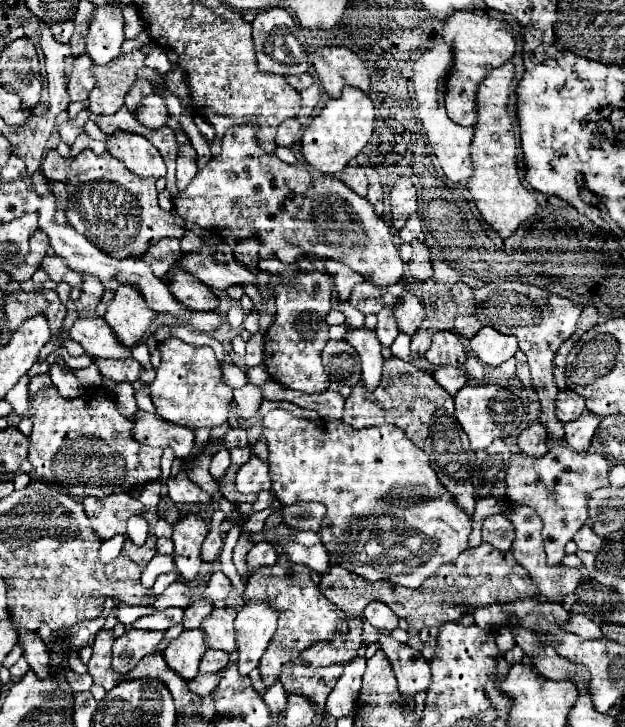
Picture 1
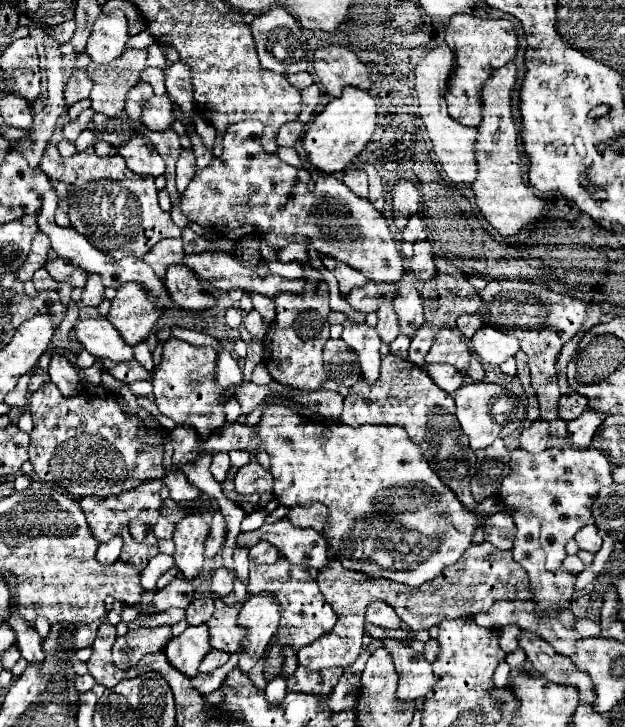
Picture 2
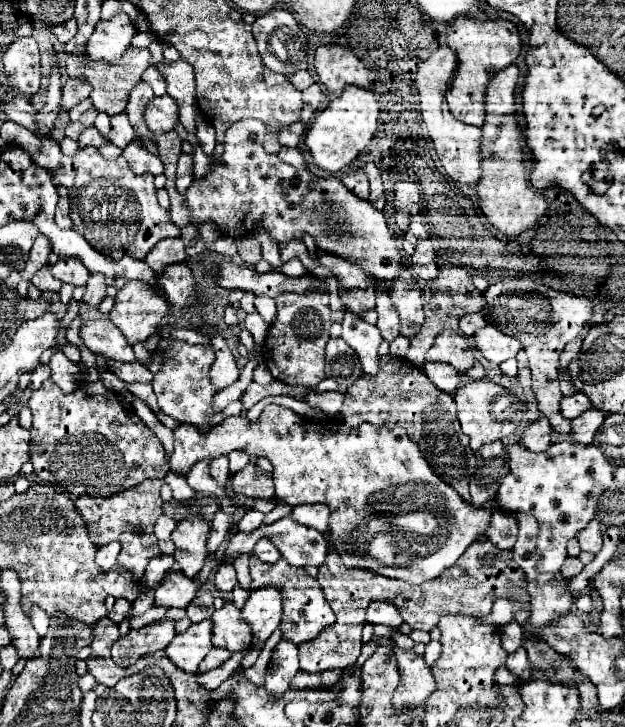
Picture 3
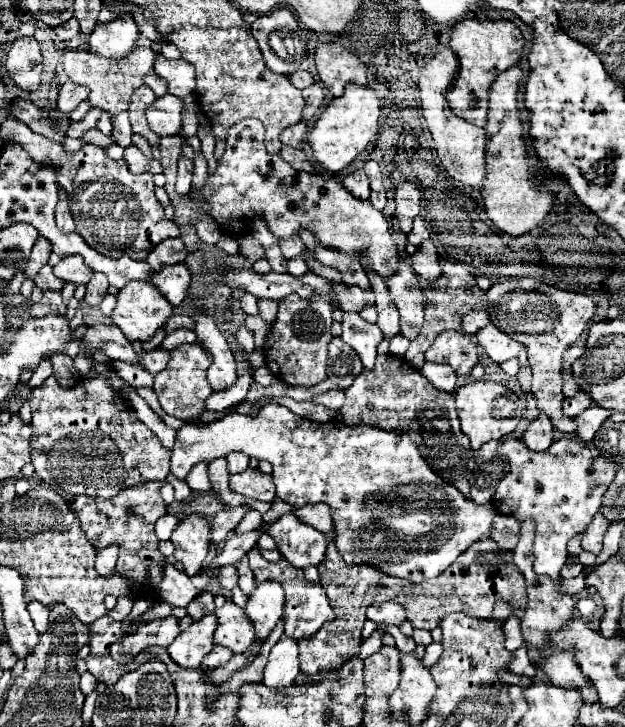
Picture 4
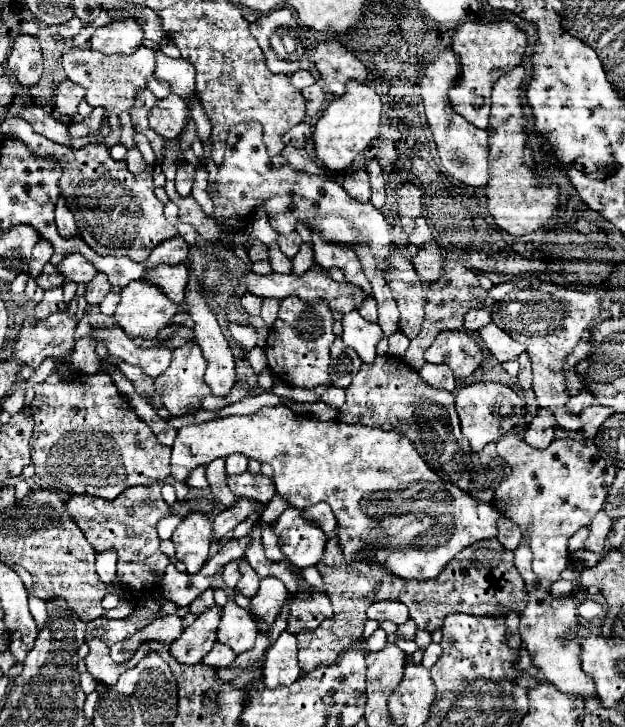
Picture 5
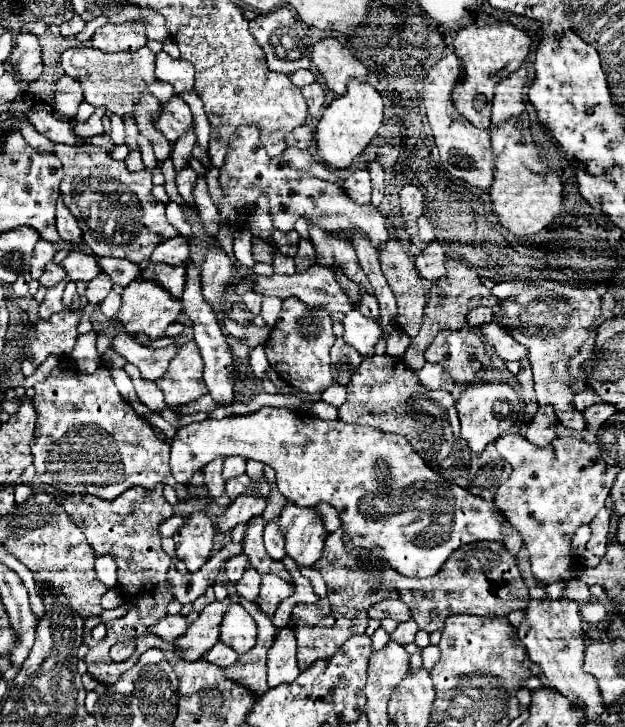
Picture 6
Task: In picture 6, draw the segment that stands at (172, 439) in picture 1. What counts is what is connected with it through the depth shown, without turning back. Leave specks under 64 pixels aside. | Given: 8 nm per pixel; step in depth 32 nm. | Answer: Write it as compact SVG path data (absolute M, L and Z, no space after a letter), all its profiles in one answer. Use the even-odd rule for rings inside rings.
M260 408L250 416L230 416L222 420L208 418L200 424L182 426L172 442L172 476L176 482L188 484L192 474L214 458L228 458L236 454L272 466L276 470L276 488L288 502L304 508L316 506L318 502L332 504L342 520L340 528L344 532L342 540L346 550L350 552L352 548L374 546L386 548L388 566L404 576L434 576L460 546L480 540L502 540L500 528L506 518L494 508L494 502L476 498L468 490L442 480L426 466L410 442L398 434L388 434L370 426L347 424L342 420L320 420L290 408Z

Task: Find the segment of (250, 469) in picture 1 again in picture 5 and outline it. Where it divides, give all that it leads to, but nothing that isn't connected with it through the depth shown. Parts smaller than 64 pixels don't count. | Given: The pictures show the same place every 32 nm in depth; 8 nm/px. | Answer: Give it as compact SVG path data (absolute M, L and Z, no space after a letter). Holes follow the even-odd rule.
M244 472L244 474L238 474L238 476L230 476L228 486L236 496L256 498L264 504L268 504L274 496L274 482L272 482L272 478L268 478L264 474Z

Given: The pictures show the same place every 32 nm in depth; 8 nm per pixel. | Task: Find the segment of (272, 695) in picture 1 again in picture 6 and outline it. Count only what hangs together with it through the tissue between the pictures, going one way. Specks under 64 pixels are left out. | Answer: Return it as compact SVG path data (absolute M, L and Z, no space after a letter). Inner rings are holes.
M282 628L274 646L268 650L268 686L290 684L298 678L300 668L296 664L296 638L292 628Z

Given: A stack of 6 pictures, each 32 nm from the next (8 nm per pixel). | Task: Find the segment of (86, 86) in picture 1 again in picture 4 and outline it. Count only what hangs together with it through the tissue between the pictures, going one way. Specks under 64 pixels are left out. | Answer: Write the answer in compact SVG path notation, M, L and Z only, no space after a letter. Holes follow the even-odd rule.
M68 80L66 84L60 86L60 98L58 98L58 110L68 114L72 112L82 100L88 98L88 88L86 86L80 86L72 80Z

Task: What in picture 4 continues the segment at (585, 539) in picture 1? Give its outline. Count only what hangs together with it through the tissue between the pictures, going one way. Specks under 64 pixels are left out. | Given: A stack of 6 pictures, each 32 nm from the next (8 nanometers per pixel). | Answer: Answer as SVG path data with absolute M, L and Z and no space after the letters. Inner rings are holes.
M596 514L594 520L588 524L588 528L582 534L582 548L592 554L598 554L602 550L602 538L604 538L606 528L608 528L606 520L602 520L602 516Z

